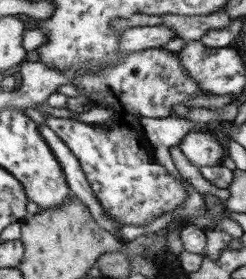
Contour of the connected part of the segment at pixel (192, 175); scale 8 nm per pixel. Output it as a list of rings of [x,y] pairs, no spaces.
[[[179,146],[171,147],[169,152],[171,152],[171,158],[173,158],[175,168],[179,170],[181,179],[195,188],[199,194],[215,196],[222,202],[229,198],[227,188],[217,188],[217,186],[213,186],[213,184],[206,180],[201,175],[201,172],[199,172],[199,168],[189,162]]]

